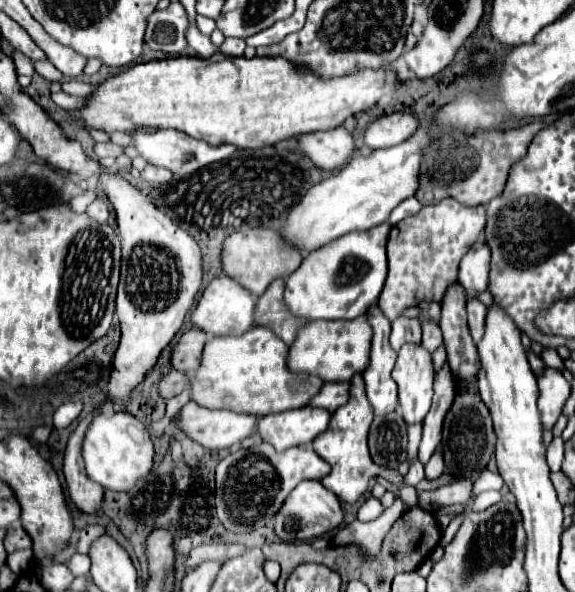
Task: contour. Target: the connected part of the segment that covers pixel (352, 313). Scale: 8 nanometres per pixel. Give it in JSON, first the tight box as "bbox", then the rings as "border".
{"bbox":[283,223,391,319],"border":[[[383,223],[379,227],[373,227],[367,233],[349,233],[345,237],[339,237],[323,245],[321,249],[309,253],[285,281],[283,301],[287,309],[291,311],[291,315],[303,317],[303,319],[355,319],[363,315],[369,305],[377,303],[387,277],[385,245],[387,245],[389,231],[391,231],[391,223]]]}

